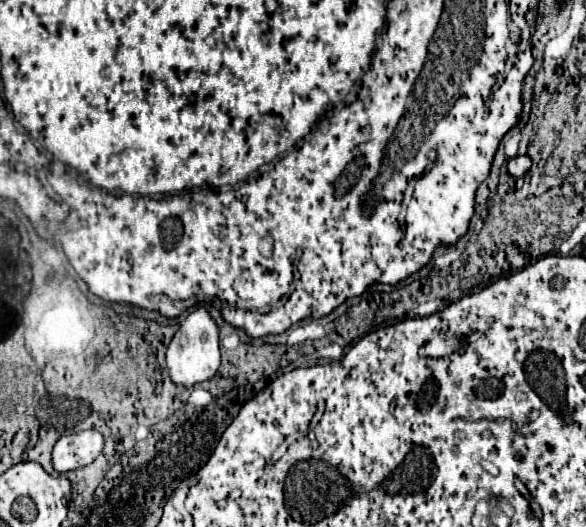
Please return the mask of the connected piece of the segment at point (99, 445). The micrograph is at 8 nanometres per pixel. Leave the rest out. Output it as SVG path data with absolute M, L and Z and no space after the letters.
M95 429L61 437L53 447L53 469L67 473L95 461L103 449L103 435Z

